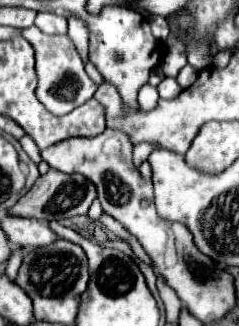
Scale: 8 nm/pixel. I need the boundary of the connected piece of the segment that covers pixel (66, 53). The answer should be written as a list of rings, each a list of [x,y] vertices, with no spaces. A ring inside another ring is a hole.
[[[36,26],[24,28],[22,36],[32,44],[34,52],[36,52],[36,74],[38,74],[36,96],[52,114],[64,116],[94,96],[96,84],[86,74],[84,62],[80,60],[78,52],[68,36],[46,36]]]

